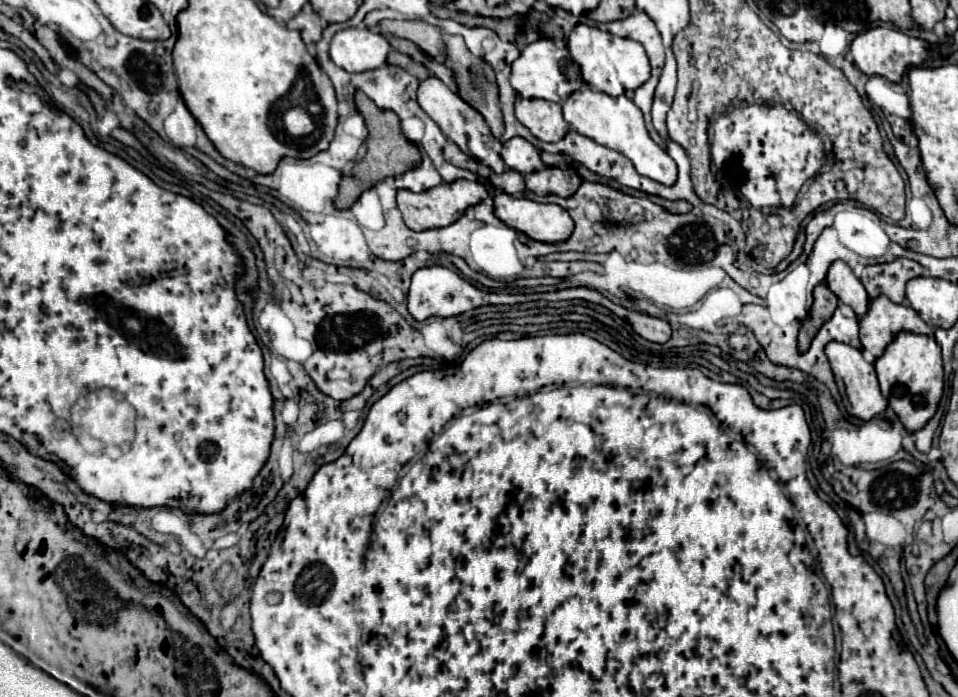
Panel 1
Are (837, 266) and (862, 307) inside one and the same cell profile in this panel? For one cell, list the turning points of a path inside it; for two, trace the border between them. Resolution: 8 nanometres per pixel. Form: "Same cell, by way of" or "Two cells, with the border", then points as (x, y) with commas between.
Same cell, by way of (845, 286)

